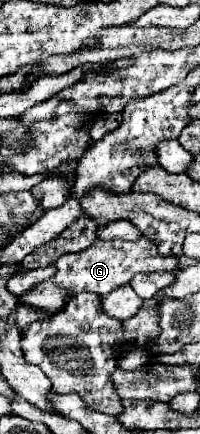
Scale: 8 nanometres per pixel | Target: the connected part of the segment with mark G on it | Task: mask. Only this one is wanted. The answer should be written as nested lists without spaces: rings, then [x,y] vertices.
[[[140,236],[134,242],[128,240],[94,240],[86,252],[74,252],[70,256],[62,256],[56,260],[56,274],[42,284],[36,284],[30,292],[18,298],[20,304],[32,306],[36,310],[56,314],[64,308],[68,296],[76,296],[78,292],[94,292],[104,296],[118,286],[124,286],[138,272],[170,272],[178,268],[178,260],[174,256],[162,256],[158,248],[154,248],[154,240]]]

